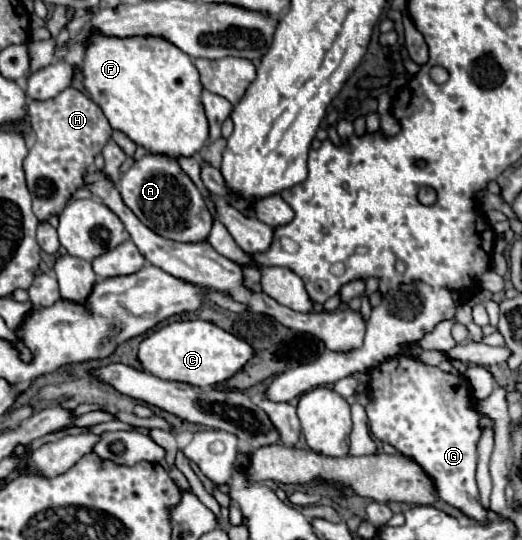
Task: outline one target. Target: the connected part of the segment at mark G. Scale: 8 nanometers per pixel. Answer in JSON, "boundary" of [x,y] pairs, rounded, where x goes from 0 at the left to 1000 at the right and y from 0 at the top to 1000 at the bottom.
{"boundary":[[[764,657],[753,661],[715,687],[707,687],[707,739],[711,746],[699,754],[707,794],[711,802],[761,831],[761,839],[791,850],[822,887],[830,887],[833,917],[849,924],[852,931],[883,943],[895,957],[933,969],[929,943],[921,939],[914,917],[914,891],[910,891],[910,869],[914,869],[914,820],[921,813],[921,787],[918,787],[918,765],[902,750],[902,728],[887,706],[887,698],[852,691],[841,680],[826,680],[818,672],[807,672],[795,661]]]}

